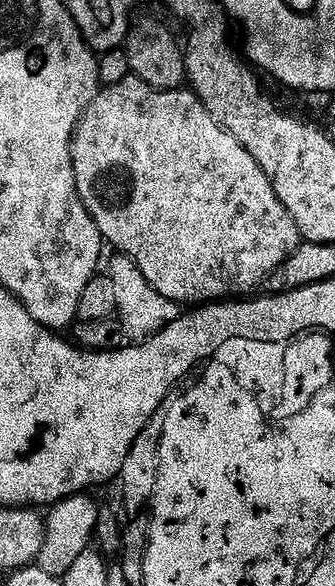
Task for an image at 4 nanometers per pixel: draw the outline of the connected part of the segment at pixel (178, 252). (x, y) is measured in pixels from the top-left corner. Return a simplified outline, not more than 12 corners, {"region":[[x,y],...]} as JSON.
{"region":[[133,74],[74,132],[103,241],[179,306],[300,243],[193,91]]}

